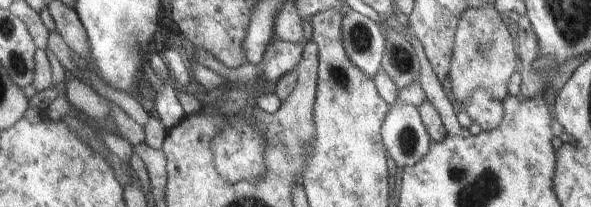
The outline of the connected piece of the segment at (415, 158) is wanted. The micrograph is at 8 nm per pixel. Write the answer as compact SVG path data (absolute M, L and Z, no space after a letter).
M401 99L384 122L383 135L391 158L404 169L424 160L434 143L419 107Z

